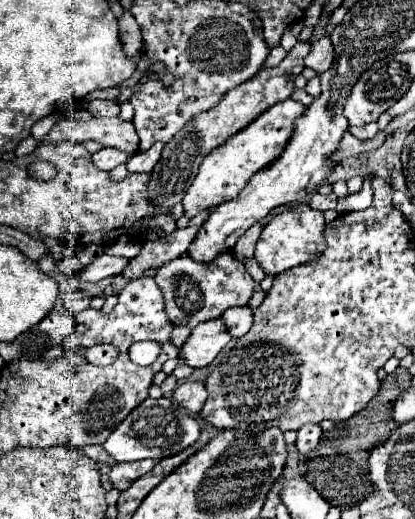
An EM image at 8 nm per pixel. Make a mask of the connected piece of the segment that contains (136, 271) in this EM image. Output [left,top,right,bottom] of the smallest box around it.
[122,210,210,280]

